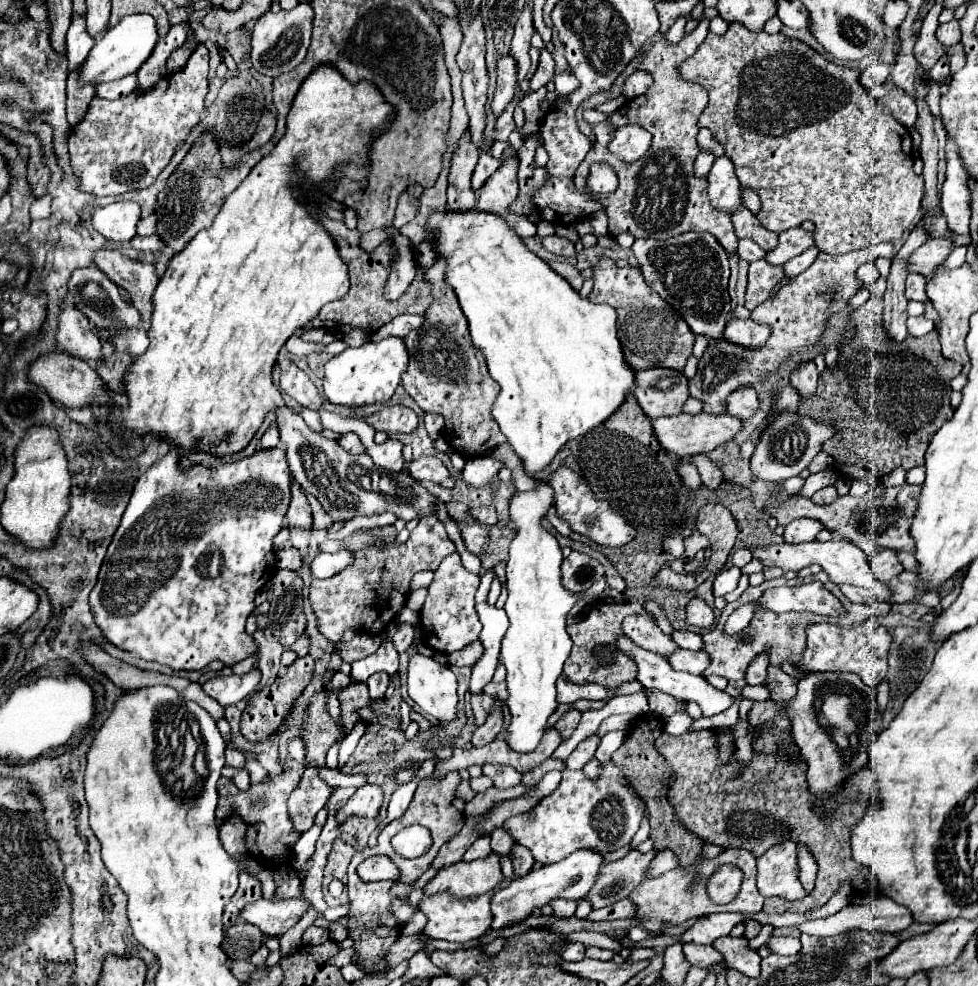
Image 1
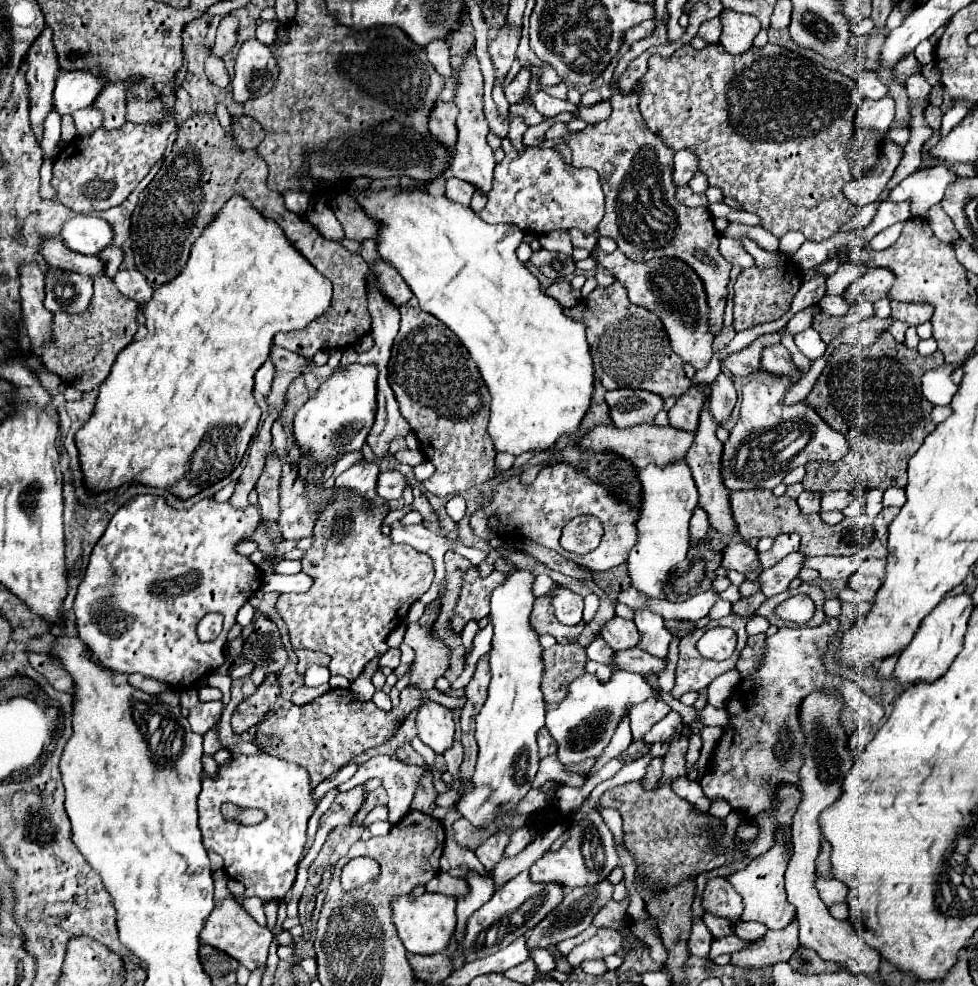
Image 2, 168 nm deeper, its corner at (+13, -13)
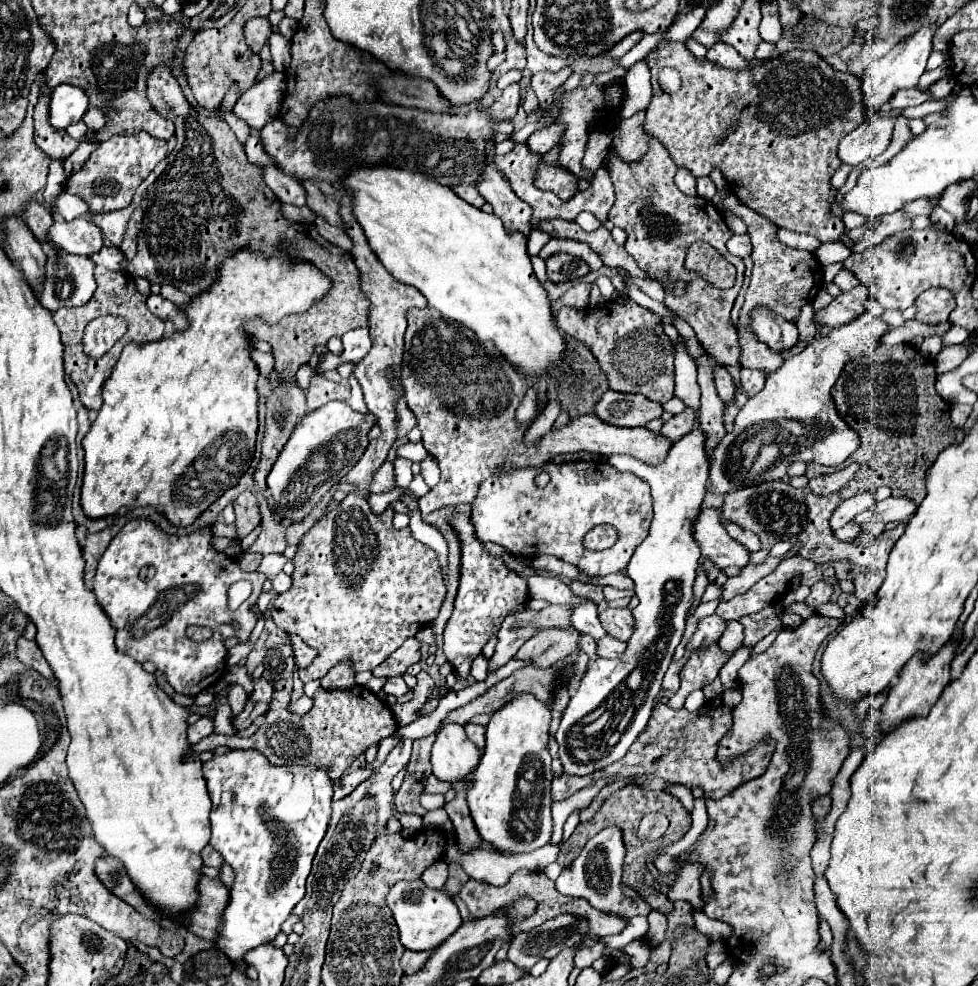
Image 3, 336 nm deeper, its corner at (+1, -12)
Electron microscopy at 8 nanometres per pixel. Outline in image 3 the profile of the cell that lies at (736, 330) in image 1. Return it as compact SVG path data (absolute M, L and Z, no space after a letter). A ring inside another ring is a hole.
M741 369L741 385L751 397L763 389L765 373L761 373L761 369Z

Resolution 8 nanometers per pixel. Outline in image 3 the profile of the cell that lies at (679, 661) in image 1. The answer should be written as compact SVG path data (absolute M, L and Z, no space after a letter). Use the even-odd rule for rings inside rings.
M613 637L599 639L597 645L599 645L599 647L597 647L599 657L607 657L607 659L617 659L617 657L621 657L621 653L625 651L625 643L619 641L619 639L613 639Z

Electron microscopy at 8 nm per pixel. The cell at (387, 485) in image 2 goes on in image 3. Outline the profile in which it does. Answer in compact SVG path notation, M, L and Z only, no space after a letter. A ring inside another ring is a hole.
M385 463L375 475L371 483L371 493L389 493L395 489L395 473L393 473L393 463Z

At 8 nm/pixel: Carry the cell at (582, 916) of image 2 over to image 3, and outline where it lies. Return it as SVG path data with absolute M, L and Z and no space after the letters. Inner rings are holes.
M563 913L545 921L529 933L517 933L509 943L509 961L521 969L531 969L539 959L553 959L565 947L577 945L587 935L585 917Z

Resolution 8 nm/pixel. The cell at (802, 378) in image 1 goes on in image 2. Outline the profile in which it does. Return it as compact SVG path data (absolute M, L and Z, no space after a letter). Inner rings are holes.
M783 344L765 346L761 352L761 368L773 374L797 374L797 368Z

